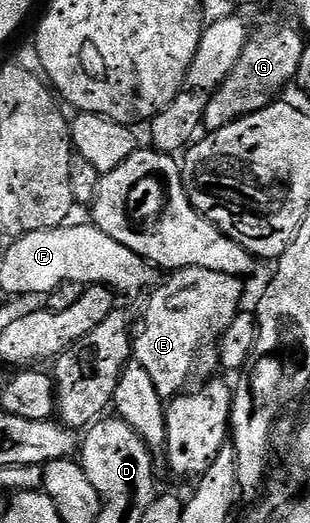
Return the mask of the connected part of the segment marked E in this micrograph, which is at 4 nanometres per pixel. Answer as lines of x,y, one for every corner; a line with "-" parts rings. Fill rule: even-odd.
180,268
168,276
164,284
150,289
151,297
130,329
133,358
145,368
162,398
180,395
190,385
195,364
212,355
219,337
241,311
244,284
238,276
204,268

